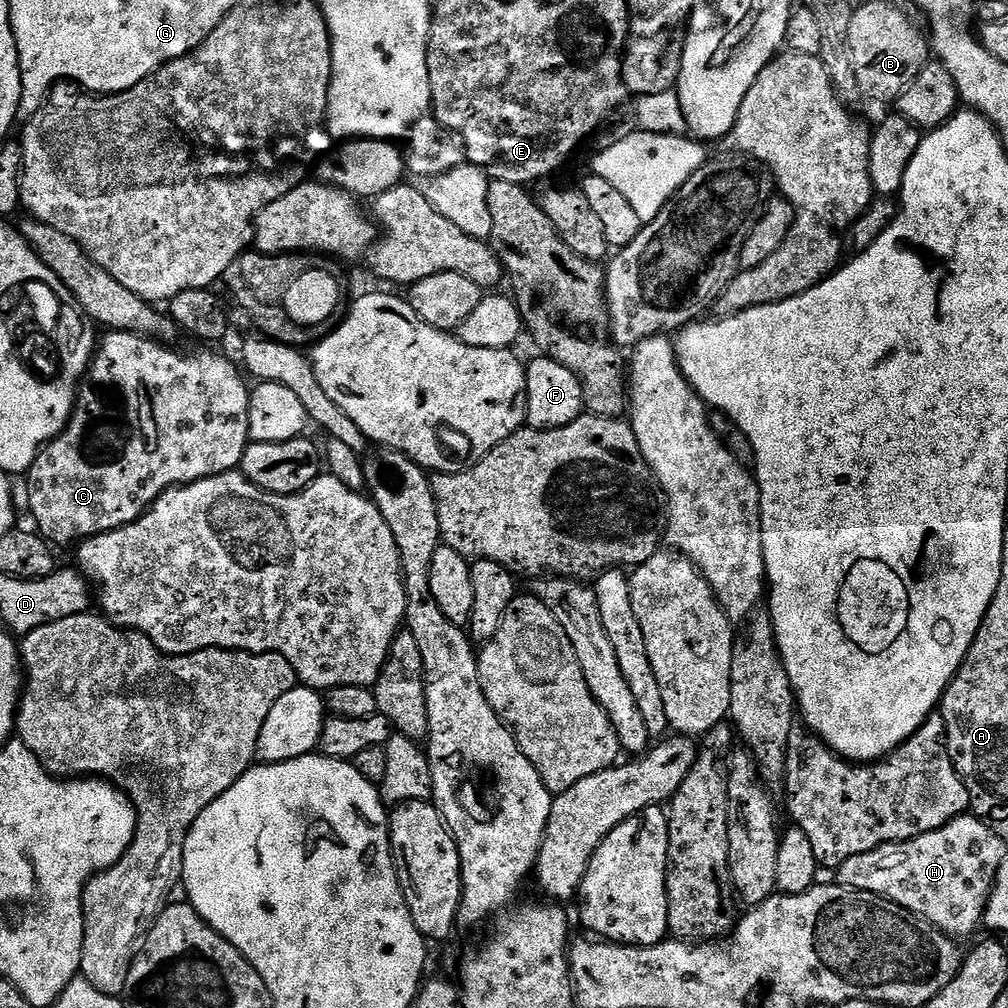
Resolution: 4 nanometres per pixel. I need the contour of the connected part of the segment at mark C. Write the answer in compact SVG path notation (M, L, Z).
M133 332L107 333L108 337L99 341L96 355L88 366L78 384L76 407L68 425L52 441L41 448L38 458L26 473L28 480L28 508L36 519L35 527L41 536L53 546L59 544L72 544L88 540L91 536L101 536L107 532L118 530L130 522L134 522L143 512L148 511L159 500L160 495L171 488L178 488L182 484L193 484L202 478L217 476L223 472L237 471L248 449L250 439L248 436L248 402L250 384L240 377L241 369L231 364L224 356L216 352L175 352L172 346L165 346L159 340L147 336L139 336Z

